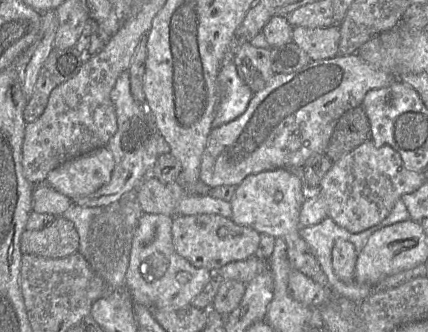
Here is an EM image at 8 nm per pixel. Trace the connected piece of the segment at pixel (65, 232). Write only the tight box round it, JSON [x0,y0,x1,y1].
[20,216,79,258]

